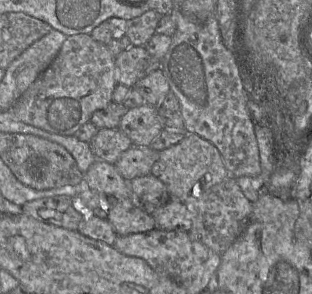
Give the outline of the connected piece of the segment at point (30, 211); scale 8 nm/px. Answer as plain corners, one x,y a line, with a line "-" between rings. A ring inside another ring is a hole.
59,195
26,202
23,213
39,221
69,230
80,229
94,217
80,196

